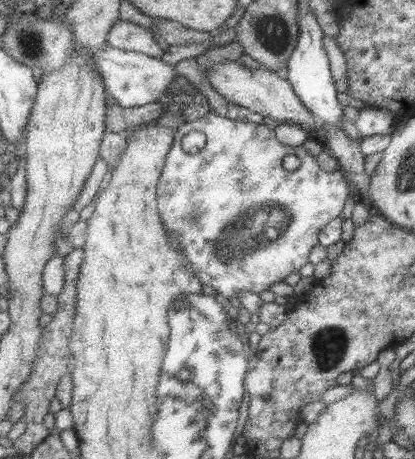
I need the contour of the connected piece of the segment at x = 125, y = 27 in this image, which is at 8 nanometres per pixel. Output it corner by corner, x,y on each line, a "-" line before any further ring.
120,19
106,33
106,45
109,47
160,58
163,51
156,40
155,33
149,29

